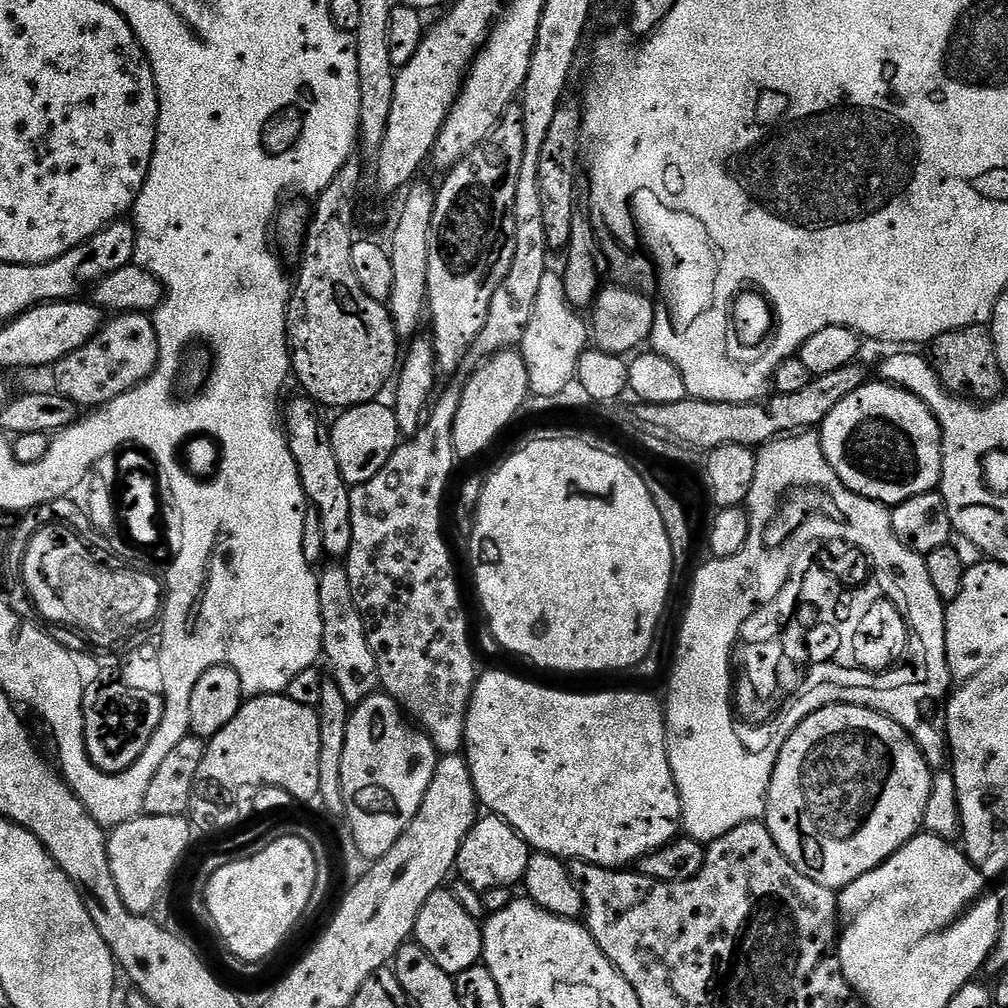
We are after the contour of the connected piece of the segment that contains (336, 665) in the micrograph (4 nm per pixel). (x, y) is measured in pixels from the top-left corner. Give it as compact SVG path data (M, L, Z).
M340 562L329 565L325 572L319 573L318 582L318 606L322 606L322 656L325 661L328 659L327 671L335 680L338 690L342 690L349 706L355 706L378 692L378 662L374 662L374 654L370 654L370 642L366 642L362 614L358 614L358 606L354 606L354 594L350 594L347 567Z

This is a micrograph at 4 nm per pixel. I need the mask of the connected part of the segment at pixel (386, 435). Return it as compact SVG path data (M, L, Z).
M373 402L359 404L353 408L345 408L333 424L330 424L334 458L338 458L338 470L349 486L362 482L370 482L382 466L394 454L394 450L402 443L398 418L393 414L387 403Z

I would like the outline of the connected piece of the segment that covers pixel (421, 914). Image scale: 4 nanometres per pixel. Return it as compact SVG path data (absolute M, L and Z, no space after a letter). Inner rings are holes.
M447 887L439 888L418 910L418 922L414 933L414 943L422 946L446 974L453 978L462 974L462 970L470 970L475 964L481 963L484 955L484 933L481 921L470 918L466 914L466 906L458 902L458 898Z

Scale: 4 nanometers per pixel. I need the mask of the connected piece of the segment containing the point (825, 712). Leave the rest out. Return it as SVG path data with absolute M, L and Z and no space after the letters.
M827 704L822 710L806 717L792 731L790 738L786 738L786 742L776 759L774 774L770 778L768 809L764 811L764 820L774 838L774 842L778 846L778 850L782 850L785 858L801 874L814 882L818 882L818 886L843 890L858 878L862 878L862 874L874 870L879 864L889 860L903 844L921 831L924 815L926 814L926 801L930 799L930 786L932 785L933 775L933 769L929 768L926 758L920 753L919 746L908 737L906 730L902 730L902 726L898 726L898 722L886 718L880 712L863 708L857 704Z

